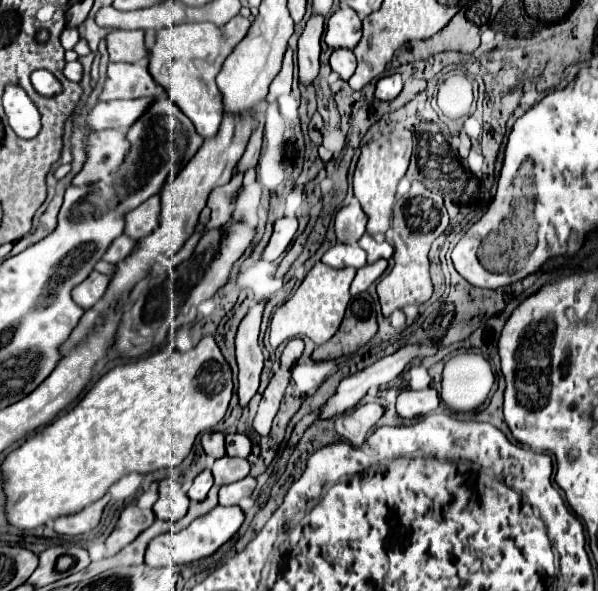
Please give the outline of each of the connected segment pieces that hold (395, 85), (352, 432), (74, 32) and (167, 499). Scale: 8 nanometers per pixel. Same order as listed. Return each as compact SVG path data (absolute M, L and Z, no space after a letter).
M391 74L385 76L377 82L377 90L375 90L375 98L379 100L393 100L399 96L399 92L403 90L403 80L401 74Z
M363 404L353 412L345 412L335 418L335 430L339 436L347 438L353 446L361 446L369 434L369 430L383 416L383 408L379 404Z
M65 28L61 34L61 44L65 50L71 50L79 40L79 28Z
M165 478L159 488L159 500L153 506L153 512L159 520L171 520L177 522L187 514L189 498L181 490L181 484L173 478Z

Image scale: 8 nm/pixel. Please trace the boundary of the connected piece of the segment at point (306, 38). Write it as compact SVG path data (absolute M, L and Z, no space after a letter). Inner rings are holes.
M311 14L305 24L303 34L299 36L299 80L303 84L311 84L319 72L319 52L321 52L321 34L323 34L325 18L319 14Z

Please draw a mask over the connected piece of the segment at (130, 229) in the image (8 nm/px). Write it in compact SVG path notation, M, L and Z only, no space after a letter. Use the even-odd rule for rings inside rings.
M151 196L125 216L125 234L133 240L151 234L159 224L159 196Z

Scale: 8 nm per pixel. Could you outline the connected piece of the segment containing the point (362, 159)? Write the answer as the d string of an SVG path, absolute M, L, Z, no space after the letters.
M395 130L387 136L379 136L379 138L367 142L361 148L361 156L357 160L357 168L353 174L353 192L355 192L355 198L359 200L363 212L369 218L367 232L371 236L379 234L379 232L387 232L387 228L391 226L391 210L393 210L393 202L395 202L395 190L397 190L399 180L407 172L411 148L413 148L413 142L411 142L409 130Z

